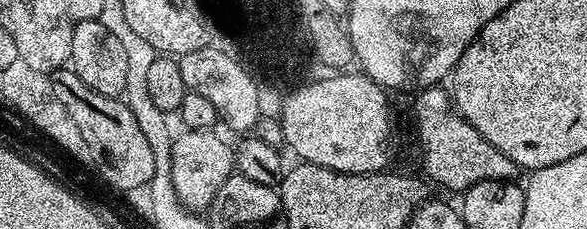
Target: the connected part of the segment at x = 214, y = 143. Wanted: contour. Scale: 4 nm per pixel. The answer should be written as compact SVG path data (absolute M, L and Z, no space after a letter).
M212 129L209 131L189 131L184 130L183 135L176 134L174 136L172 145L171 145L171 180L175 186L175 191L179 195L179 200L183 203L183 206L187 208L188 211L193 211L196 213L203 213L210 208L212 201L217 197L217 189L221 189L221 185L225 185L225 181L233 174L233 168L235 165L235 152L233 150L232 144L229 142L226 143L221 136L218 135L218 130Z

